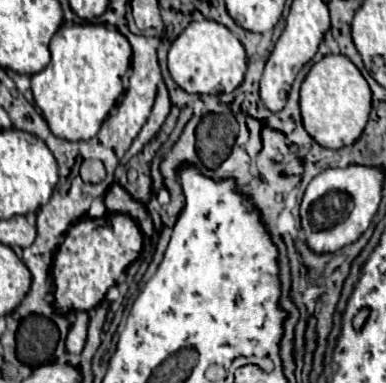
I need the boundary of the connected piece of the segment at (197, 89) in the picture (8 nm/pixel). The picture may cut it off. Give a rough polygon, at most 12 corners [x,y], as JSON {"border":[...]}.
{"border":[[191,23],[169,49],[169,73],[197,95],[235,91],[241,41],[221,23]]}

